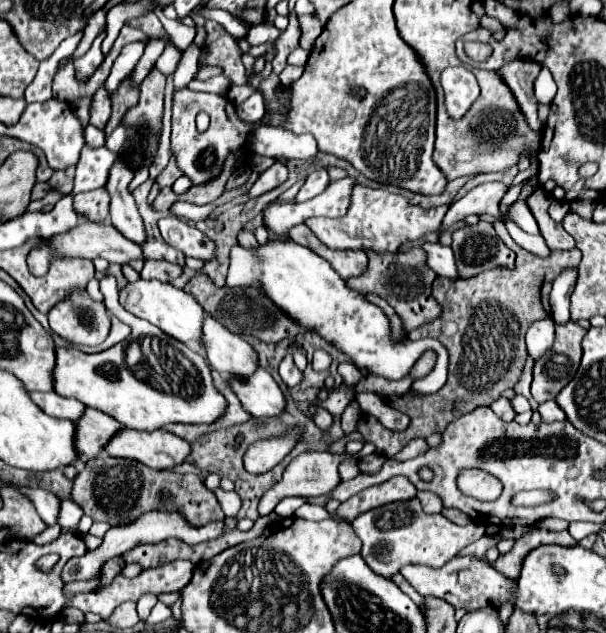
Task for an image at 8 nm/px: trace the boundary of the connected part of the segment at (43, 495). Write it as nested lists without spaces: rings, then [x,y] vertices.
[[[19,485],[19,489],[33,501],[39,517],[47,523],[47,525],[57,525],[57,511],[59,511],[59,497],[53,495],[51,491],[45,489],[33,489],[33,487],[25,487]]]

